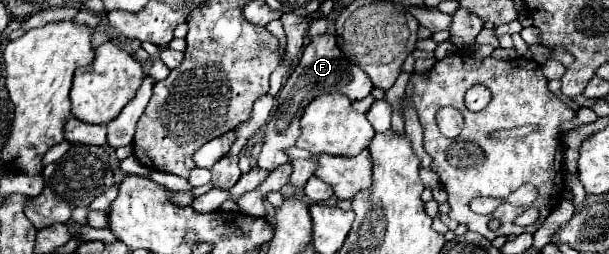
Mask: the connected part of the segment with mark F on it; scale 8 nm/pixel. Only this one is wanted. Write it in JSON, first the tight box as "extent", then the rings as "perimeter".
{"extent":[257,33,373,171],"perimeter":[[[325,33],[325,35],[313,37],[309,41],[309,45],[305,47],[301,61],[297,63],[297,67],[289,75],[287,83],[275,97],[275,101],[277,101],[273,107],[275,111],[271,111],[271,119],[265,125],[265,145],[261,149],[261,157],[259,157],[257,165],[261,165],[261,169],[265,169],[265,171],[273,171],[281,163],[289,161],[285,157],[285,149],[295,145],[295,141],[299,137],[299,117],[303,115],[309,101],[313,101],[313,97],[317,97],[321,93],[337,91],[337,93],[345,93],[351,101],[357,101],[357,99],[367,97],[371,87],[373,85],[371,85],[369,77],[341,53],[341,49],[337,47],[335,35]]]}

